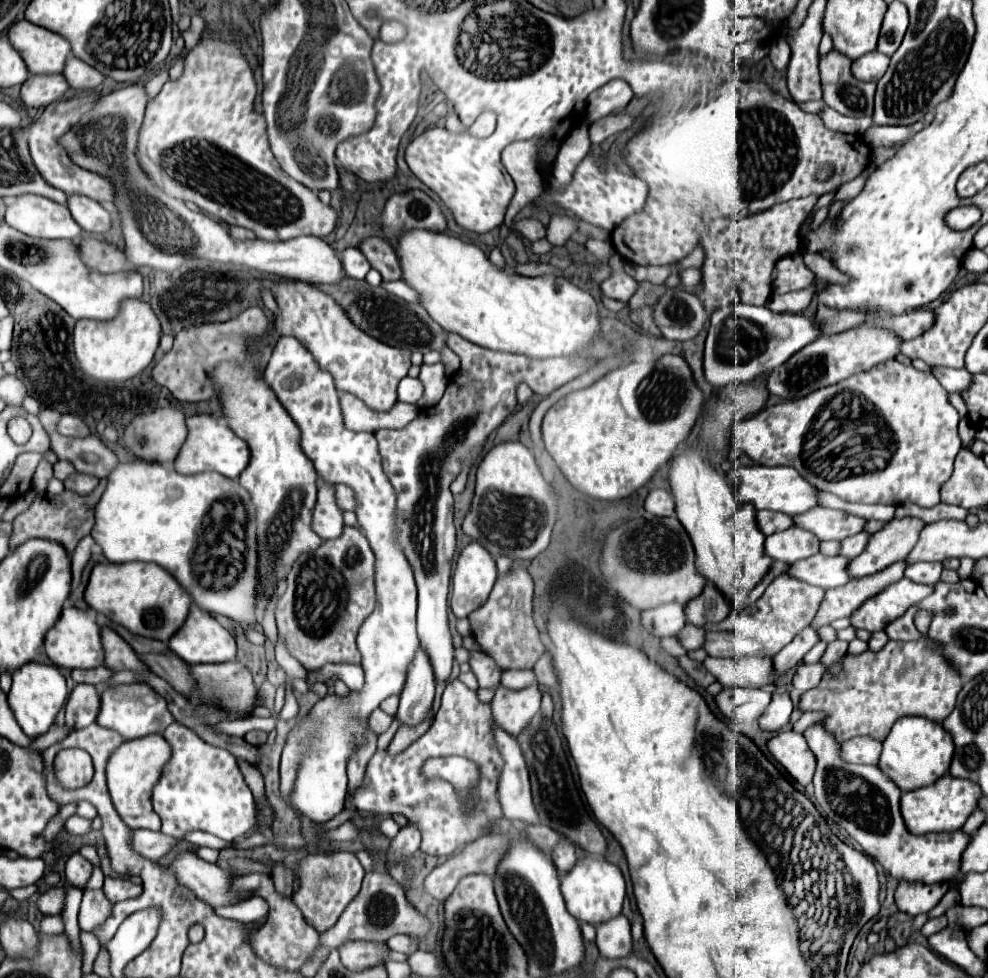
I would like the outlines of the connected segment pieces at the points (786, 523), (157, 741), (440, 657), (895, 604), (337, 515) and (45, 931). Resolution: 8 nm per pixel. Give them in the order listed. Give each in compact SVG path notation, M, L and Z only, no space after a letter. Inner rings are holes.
M759 510L755 518L757 518L759 530L761 530L765 536L775 534L775 532L779 532L779 530L785 530L785 528L791 528L791 526L793 526L791 516L787 516L787 514L783 514L783 512Z
M161 734L143 736L141 740L129 740L123 746L119 746L107 764L107 784L111 792L111 800L115 804L115 810L119 812L121 820L129 824L131 830L147 828L147 830L159 830L161 820L151 808L151 792L153 784L161 778L161 768L169 762L171 748L169 742Z
M449 334L447 346L461 358L461 368L451 378L439 404L419 412L419 416L401 430L375 432L385 474L397 492L399 544L413 568L419 590L417 632L421 646L431 658L437 682L449 678L453 664L447 611L455 554L455 526L453 496L449 492L449 484L459 474L461 462L469 454L477 456L485 438L515 410L515 388L519 382L527 382L535 394L547 396L583 374L589 366L585 360L529 360L527 356L513 356L509 352L493 352L461 338L459 334ZM433 460L439 464L437 472L429 472L427 468Z
M901 578L889 584L879 594L871 596L857 608L851 616L851 626L865 628L869 632L883 630L891 620L899 618L911 604L923 600L933 592L933 586L911 582L909 578Z
M327 482L321 484L319 494L317 494L317 504L313 510L311 528L323 540L331 540L331 538L337 538L341 534L343 516L341 516L341 508L335 504L333 484L327 484Z
M60 915L44 916L41 927L41 935L58 935L60 934L60 927L64 927L63 920Z

